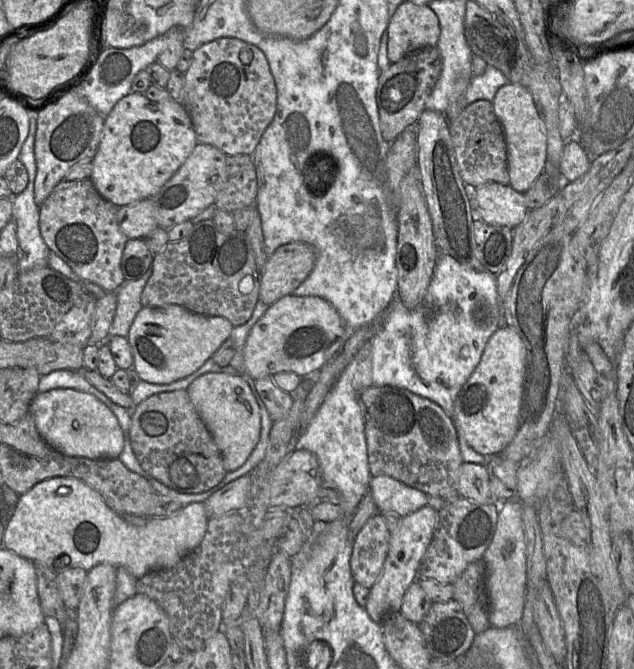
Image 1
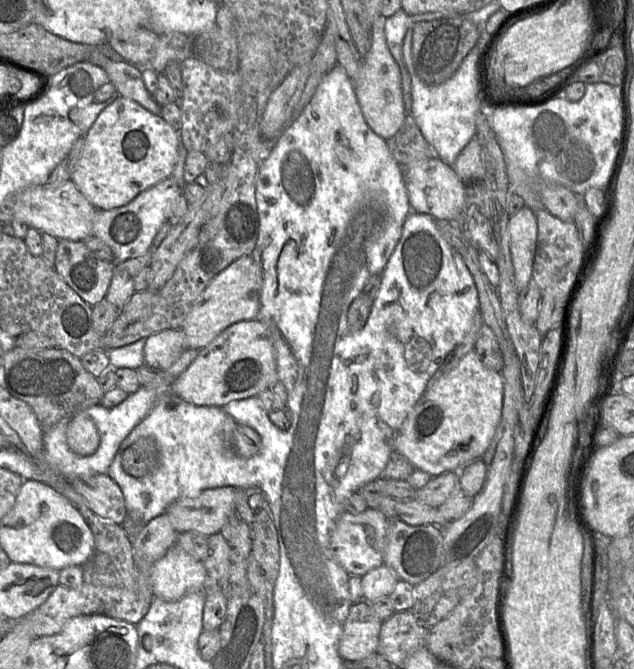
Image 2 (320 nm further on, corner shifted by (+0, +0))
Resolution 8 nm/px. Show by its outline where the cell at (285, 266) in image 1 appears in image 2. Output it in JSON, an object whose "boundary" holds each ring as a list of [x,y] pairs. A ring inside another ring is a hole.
{"boundary":[[[242,256],[217,274],[204,289],[185,317],[181,330],[186,336],[187,349],[201,349],[211,343],[222,331],[231,325],[260,318],[263,273],[252,256]]]}

